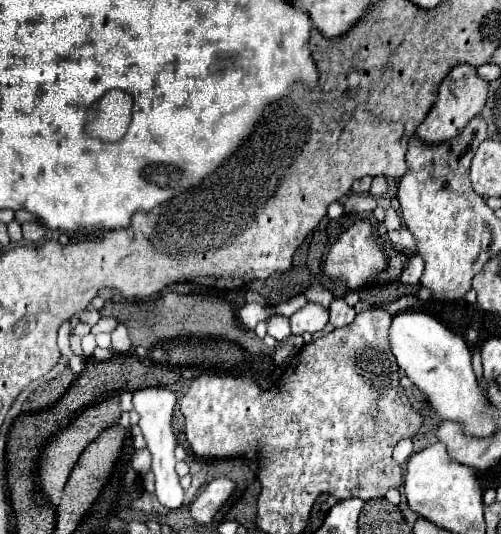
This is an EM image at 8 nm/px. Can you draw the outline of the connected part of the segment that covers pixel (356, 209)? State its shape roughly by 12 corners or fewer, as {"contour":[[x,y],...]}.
{"contour":[[352,194],[344,200],[350,214],[372,212],[376,200],[368,195]]}

